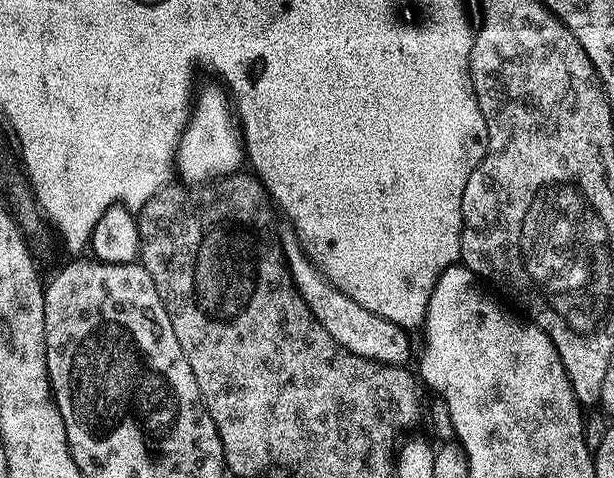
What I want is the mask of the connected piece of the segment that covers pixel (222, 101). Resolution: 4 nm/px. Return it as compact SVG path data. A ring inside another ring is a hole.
M208 86L201 94L199 91L195 95L194 105L188 115L188 125L176 145L174 170L177 175L180 173L184 177L181 179L188 184L207 184L218 178L226 178L237 173L246 162L242 131L233 103L229 95L217 86Z

